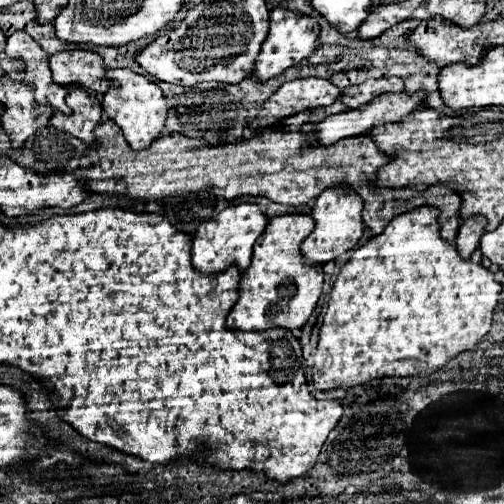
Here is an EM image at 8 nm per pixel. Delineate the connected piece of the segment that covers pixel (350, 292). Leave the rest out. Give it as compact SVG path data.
M430 205L396 215L380 235L360 245L352 259L342 265L330 293L314 353L314 389L350 387L386 375L428 375L460 351L472 349L488 333L502 285L496 283L488 267L472 259L462 259L456 245L440 237L438 215L440 211Z

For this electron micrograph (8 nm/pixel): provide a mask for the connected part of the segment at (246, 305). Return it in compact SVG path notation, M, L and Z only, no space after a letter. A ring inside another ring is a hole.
M306 213L278 215L268 221L254 245L250 267L240 279L240 297L232 307L226 327L240 331L266 331L272 327L302 327L312 315L322 293L322 269L310 265L300 251L302 241L312 233L314 219Z

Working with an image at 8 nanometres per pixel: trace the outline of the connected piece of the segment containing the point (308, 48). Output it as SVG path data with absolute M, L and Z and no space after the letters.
M280 9L280 11L272 11L270 17L270 31L266 41L260 47L260 55L256 59L256 67L254 67L254 75L260 81L266 81L270 77L280 75L284 69L298 65L302 59L306 59L312 51L316 51L316 41L320 35L320 25L314 17L308 15L300 15L296 11L290 9Z

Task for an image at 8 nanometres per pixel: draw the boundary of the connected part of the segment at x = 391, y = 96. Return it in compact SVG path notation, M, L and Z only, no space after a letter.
M418 91L414 95L408 95L408 93L384 93L376 99L372 99L370 103L358 107L358 109L348 109L344 113L338 113L338 115L330 115L326 117L324 121L318 123L316 127L316 133L318 133L318 143L320 145L332 145L336 143L338 139L342 137L354 137L354 135L362 135L366 131L370 131L374 127L374 123L378 121L400 121L408 115L412 115L418 107L422 107L424 103L424 97L426 97L426 91Z

